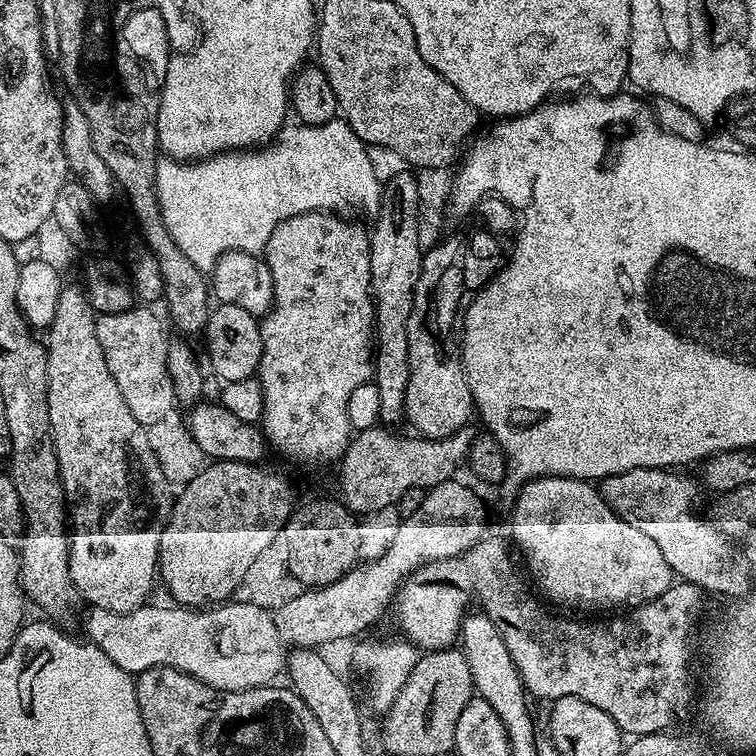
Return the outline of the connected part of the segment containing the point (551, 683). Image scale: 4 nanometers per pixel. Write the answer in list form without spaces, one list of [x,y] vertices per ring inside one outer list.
[[[485,538],[479,540],[469,552],[423,564],[417,572],[408,575],[396,592],[394,612],[396,608],[396,620],[405,632],[403,635],[417,649],[436,652],[439,648],[450,648],[457,643],[464,617],[473,607],[473,600],[479,611],[498,626],[502,642],[506,642],[506,650],[510,650],[510,658],[514,658],[514,666],[524,687],[533,697],[541,696],[545,702],[571,696],[582,698],[582,702],[590,702],[590,706],[606,710],[621,733],[632,738],[669,731],[679,716],[691,710],[692,699],[696,696],[696,688],[692,685],[692,635],[696,632],[696,623],[704,608],[706,593],[703,588],[687,582],[673,582],[649,604],[633,607],[628,620],[600,620],[597,624],[551,616],[532,597],[533,589],[529,588],[524,585],[507,546],[500,540]]]

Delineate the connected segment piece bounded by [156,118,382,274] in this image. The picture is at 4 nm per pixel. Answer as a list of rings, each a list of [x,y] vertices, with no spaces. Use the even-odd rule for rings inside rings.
[[[337,118],[326,122],[322,126],[310,126],[299,122],[292,122],[292,125],[281,127],[280,131],[275,133],[271,142],[263,146],[257,146],[251,150],[220,150],[215,156],[205,156],[203,158],[193,159],[191,162],[185,162],[180,158],[160,158],[156,162],[156,189],[158,190],[158,202],[162,210],[162,222],[166,222],[166,230],[170,230],[170,238],[178,242],[178,250],[194,262],[194,266],[200,272],[211,273],[216,260],[222,254],[227,252],[250,252],[253,254],[263,253],[266,242],[270,242],[270,234],[286,218],[294,218],[298,214],[307,212],[331,212],[333,214],[348,214],[344,212],[369,212],[375,214],[380,211],[380,198],[382,195],[382,180],[376,177],[376,168],[372,165],[372,160],[368,157],[369,149],[363,140],[354,134],[354,130],[343,118]]]

